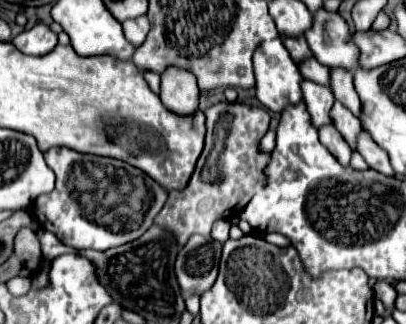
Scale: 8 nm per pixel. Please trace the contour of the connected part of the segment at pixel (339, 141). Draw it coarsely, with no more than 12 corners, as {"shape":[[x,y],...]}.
{"shape":[[333,124],[319,128],[319,140],[339,160],[349,166],[351,148]]}

